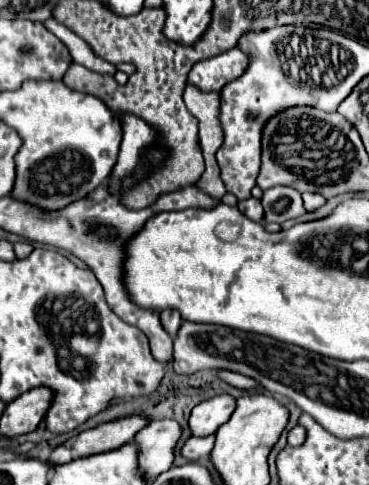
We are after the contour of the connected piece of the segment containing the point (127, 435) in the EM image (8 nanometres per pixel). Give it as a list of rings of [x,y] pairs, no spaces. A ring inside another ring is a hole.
[[[137,415],[103,423],[95,429],[83,431],[75,437],[67,439],[63,445],[53,449],[47,463],[57,467],[57,465],[65,465],[77,457],[89,457],[93,453],[107,453],[107,451],[119,449],[121,445],[129,443],[131,437],[145,425],[147,425],[147,421]]]

